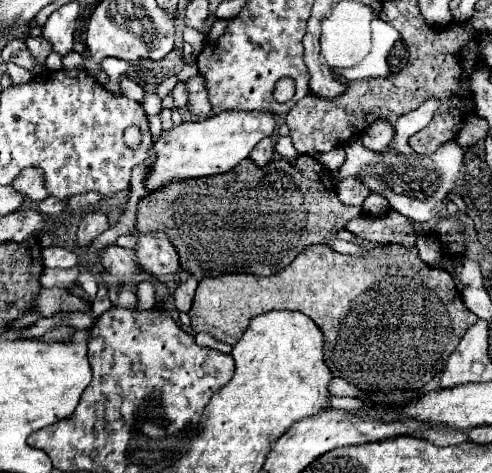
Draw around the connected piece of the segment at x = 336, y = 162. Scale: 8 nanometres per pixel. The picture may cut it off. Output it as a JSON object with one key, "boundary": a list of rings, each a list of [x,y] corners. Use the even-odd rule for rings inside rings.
{"boundary":[[[334,148],[330,152],[322,152],[320,154],[320,162],[326,166],[326,168],[340,168],[340,164],[344,164],[346,160],[346,152],[344,148]]]}

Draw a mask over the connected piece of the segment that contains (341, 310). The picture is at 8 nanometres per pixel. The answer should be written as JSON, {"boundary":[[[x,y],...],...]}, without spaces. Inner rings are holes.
{"boundary":[[[316,244],[308,246],[290,266],[272,276],[224,274],[202,278],[188,314],[194,332],[208,332],[216,340],[234,346],[248,322],[268,310],[298,310],[310,316],[324,334],[324,362],[332,368],[332,376],[340,376],[348,384],[370,392],[422,390],[442,372],[446,358],[452,354],[468,326],[476,322],[476,316],[464,308],[450,274],[442,268],[430,268],[418,256],[416,248],[408,250],[398,244],[378,244],[358,258]]]}

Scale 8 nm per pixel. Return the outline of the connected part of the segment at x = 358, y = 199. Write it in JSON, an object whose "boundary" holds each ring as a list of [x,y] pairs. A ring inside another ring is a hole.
{"boundary":[[[348,178],[336,186],[336,194],[338,194],[340,202],[344,202],[348,206],[362,206],[362,202],[368,196],[368,188],[364,188],[364,184],[360,184],[358,180]]]}

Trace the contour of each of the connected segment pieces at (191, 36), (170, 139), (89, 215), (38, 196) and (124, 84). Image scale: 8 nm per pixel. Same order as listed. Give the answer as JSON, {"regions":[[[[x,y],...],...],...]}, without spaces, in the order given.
{"regions":[[[[187,28],[183,32],[183,40],[194,46],[195,51],[191,55],[194,59],[202,52],[202,48],[204,48],[204,43],[202,42],[205,39],[206,36],[204,34],[200,34],[197,30],[192,28]]],[[[222,112],[202,122],[184,122],[164,132],[156,142],[156,164],[146,180],[146,190],[152,192],[172,180],[200,178],[230,172],[238,162],[248,158],[252,148],[276,132],[276,120],[270,112]]],[[[88,210],[78,226],[78,244],[88,246],[98,234],[109,228],[108,216],[102,210]]],[[[24,168],[24,172],[20,172],[12,186],[32,202],[48,198],[48,192],[44,188],[44,172],[40,168]]],[[[122,76],[122,78],[120,78],[120,88],[122,88],[122,96],[132,98],[132,100],[136,100],[136,102],[142,102],[144,90],[142,90],[140,84],[136,84],[136,82],[128,80],[126,76]]]]}

